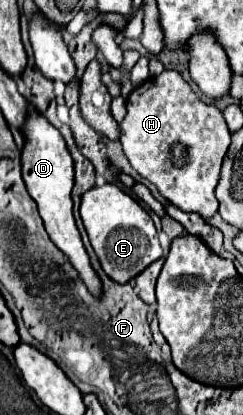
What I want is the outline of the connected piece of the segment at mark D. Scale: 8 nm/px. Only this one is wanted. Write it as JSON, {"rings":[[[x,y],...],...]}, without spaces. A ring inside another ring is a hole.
{"rings":[[[29,110],[29,116],[27,116],[27,122],[23,126],[23,136],[27,138],[25,140],[25,146],[23,146],[23,154],[21,154],[21,160],[23,160],[23,180],[25,180],[25,186],[31,194],[31,198],[37,202],[39,206],[39,214],[41,218],[45,220],[45,230],[49,234],[49,238],[55,242],[55,246],[65,254],[69,256],[69,262],[73,264],[73,268],[79,272],[81,280],[85,282],[85,286],[89,288],[89,292],[93,296],[99,296],[103,290],[101,290],[101,278],[97,276],[97,272],[93,270],[91,262],[89,262],[89,254],[83,246],[83,240],[81,240],[81,234],[77,230],[77,224],[75,224],[75,218],[73,218],[73,200],[71,200],[71,190],[73,190],[73,174],[75,174],[75,168],[73,168],[73,158],[65,146],[65,140],[63,136],[59,134],[59,130],[55,126],[51,126],[41,114],[37,114],[35,110]]]}

